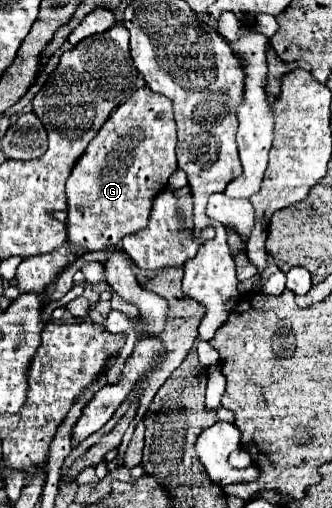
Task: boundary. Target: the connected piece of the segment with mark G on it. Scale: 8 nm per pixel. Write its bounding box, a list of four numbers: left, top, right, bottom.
[66,86,178,250]

